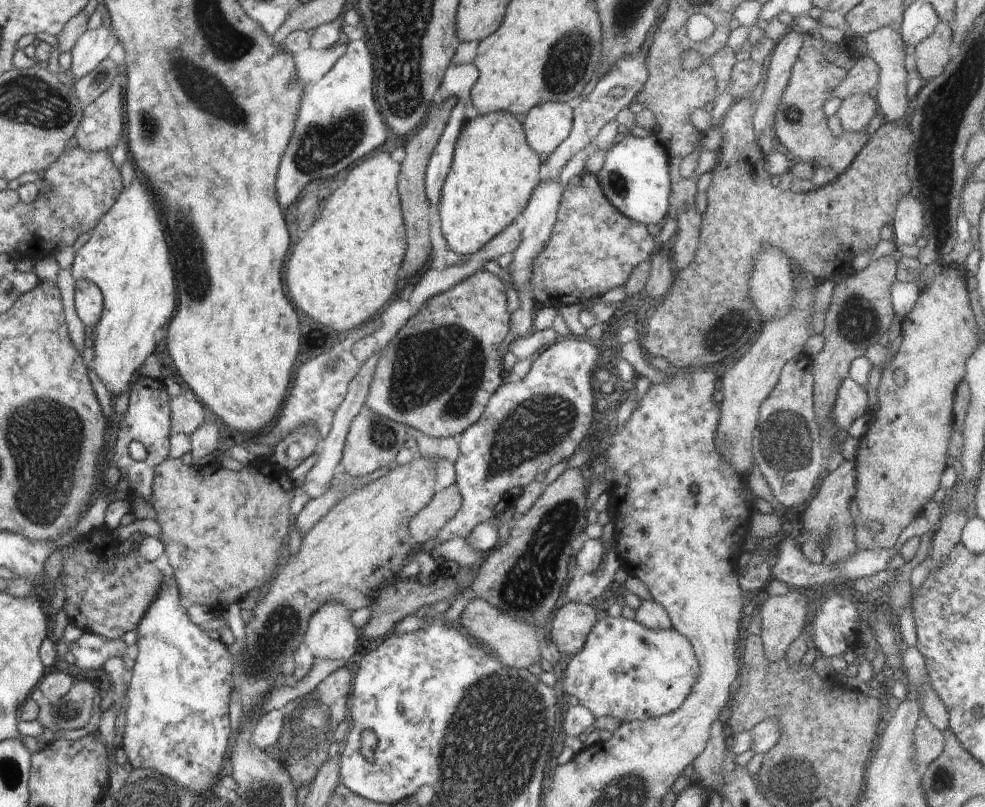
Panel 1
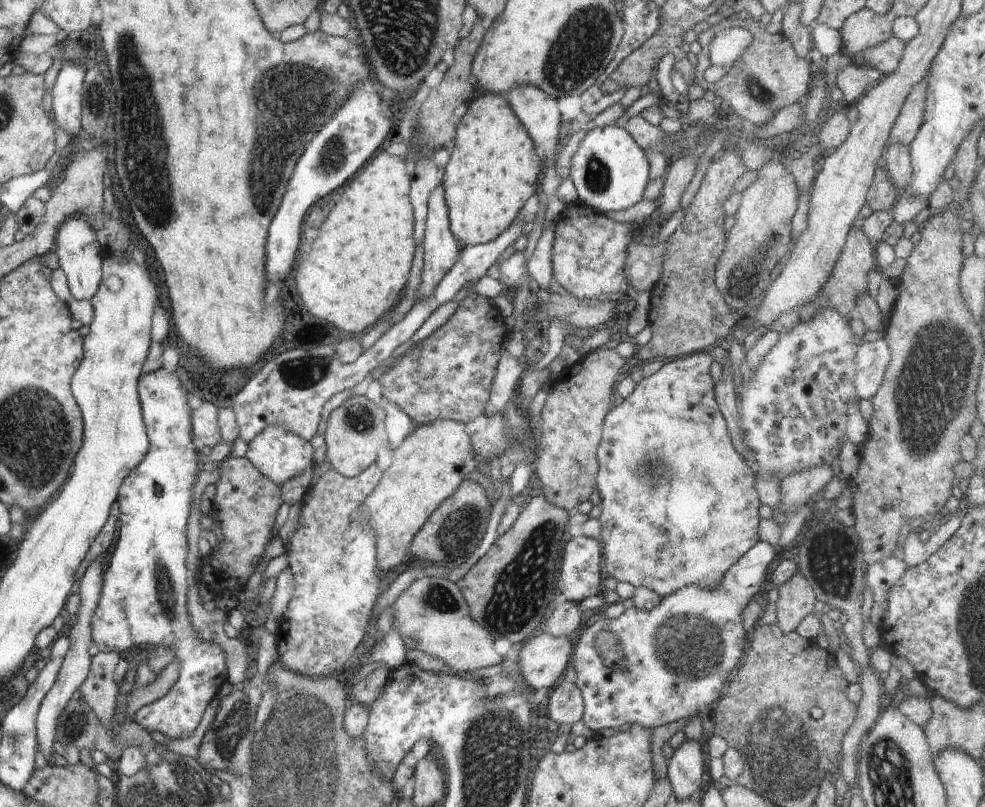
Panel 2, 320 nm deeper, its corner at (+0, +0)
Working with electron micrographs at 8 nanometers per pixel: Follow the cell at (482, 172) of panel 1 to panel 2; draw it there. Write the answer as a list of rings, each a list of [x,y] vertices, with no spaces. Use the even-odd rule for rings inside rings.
[[[486,92],[468,104],[467,113],[458,122],[455,143],[441,184],[445,190],[449,227],[457,240],[464,240],[465,245],[489,243],[516,221],[526,200],[539,190],[541,160],[535,147],[520,119],[501,94]]]

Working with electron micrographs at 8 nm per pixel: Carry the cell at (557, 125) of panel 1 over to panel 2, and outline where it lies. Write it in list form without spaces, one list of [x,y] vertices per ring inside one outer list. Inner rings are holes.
[[[516,85],[502,96],[535,146],[542,145],[548,166],[554,166],[555,155],[561,147],[558,130],[563,122],[557,100],[532,85]]]

